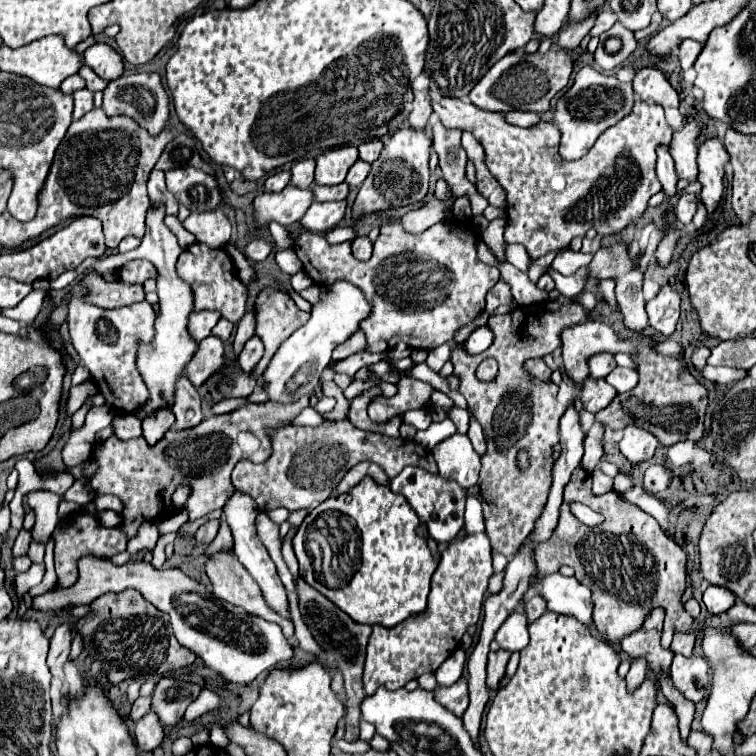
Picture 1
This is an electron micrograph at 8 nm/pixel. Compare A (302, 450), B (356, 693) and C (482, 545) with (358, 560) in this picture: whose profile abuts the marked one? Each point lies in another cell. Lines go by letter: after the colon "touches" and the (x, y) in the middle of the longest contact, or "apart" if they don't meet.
A: touches (320, 503)
B: touches (334, 603)
C: touches (426, 600)

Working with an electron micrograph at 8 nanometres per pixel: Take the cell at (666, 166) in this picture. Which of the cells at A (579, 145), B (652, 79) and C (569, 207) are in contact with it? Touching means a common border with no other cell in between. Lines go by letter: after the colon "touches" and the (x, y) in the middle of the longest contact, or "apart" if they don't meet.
A: apart
B: apart
C: touches (655, 164)

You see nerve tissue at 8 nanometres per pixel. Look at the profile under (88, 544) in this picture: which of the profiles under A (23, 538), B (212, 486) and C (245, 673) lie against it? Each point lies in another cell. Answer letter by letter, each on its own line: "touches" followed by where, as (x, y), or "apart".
A: apart
B: touches (122, 533)
C: touches (77, 568)

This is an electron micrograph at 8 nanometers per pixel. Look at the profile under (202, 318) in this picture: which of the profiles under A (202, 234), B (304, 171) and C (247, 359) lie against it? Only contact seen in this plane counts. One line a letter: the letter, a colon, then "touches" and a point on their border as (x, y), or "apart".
A: apart
B: apart
C: apart

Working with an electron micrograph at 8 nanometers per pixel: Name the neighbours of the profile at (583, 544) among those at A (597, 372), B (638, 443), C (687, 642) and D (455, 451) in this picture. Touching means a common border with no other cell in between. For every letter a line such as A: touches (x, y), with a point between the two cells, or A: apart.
A: apart
B: apart
C: touches (674, 634)
D: apart

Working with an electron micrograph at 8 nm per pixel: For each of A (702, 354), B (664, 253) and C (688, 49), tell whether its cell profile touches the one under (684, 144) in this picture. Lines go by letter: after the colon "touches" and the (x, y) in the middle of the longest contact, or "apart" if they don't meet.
A: apart
B: apart
C: apart

